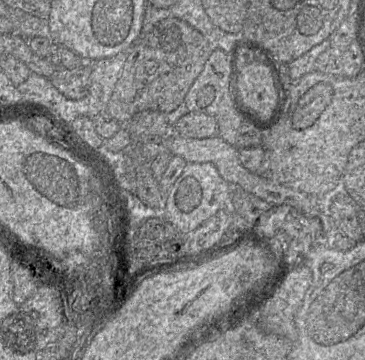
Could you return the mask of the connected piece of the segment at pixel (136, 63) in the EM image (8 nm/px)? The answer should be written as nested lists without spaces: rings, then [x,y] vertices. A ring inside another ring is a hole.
[[[176,17],[163,19],[149,33],[144,35],[140,33],[139,39],[130,47],[129,55],[116,82],[106,112],[121,124],[126,124],[134,115],[142,111],[159,111],[165,114],[173,112],[183,103],[211,52],[206,36],[186,21]]]

